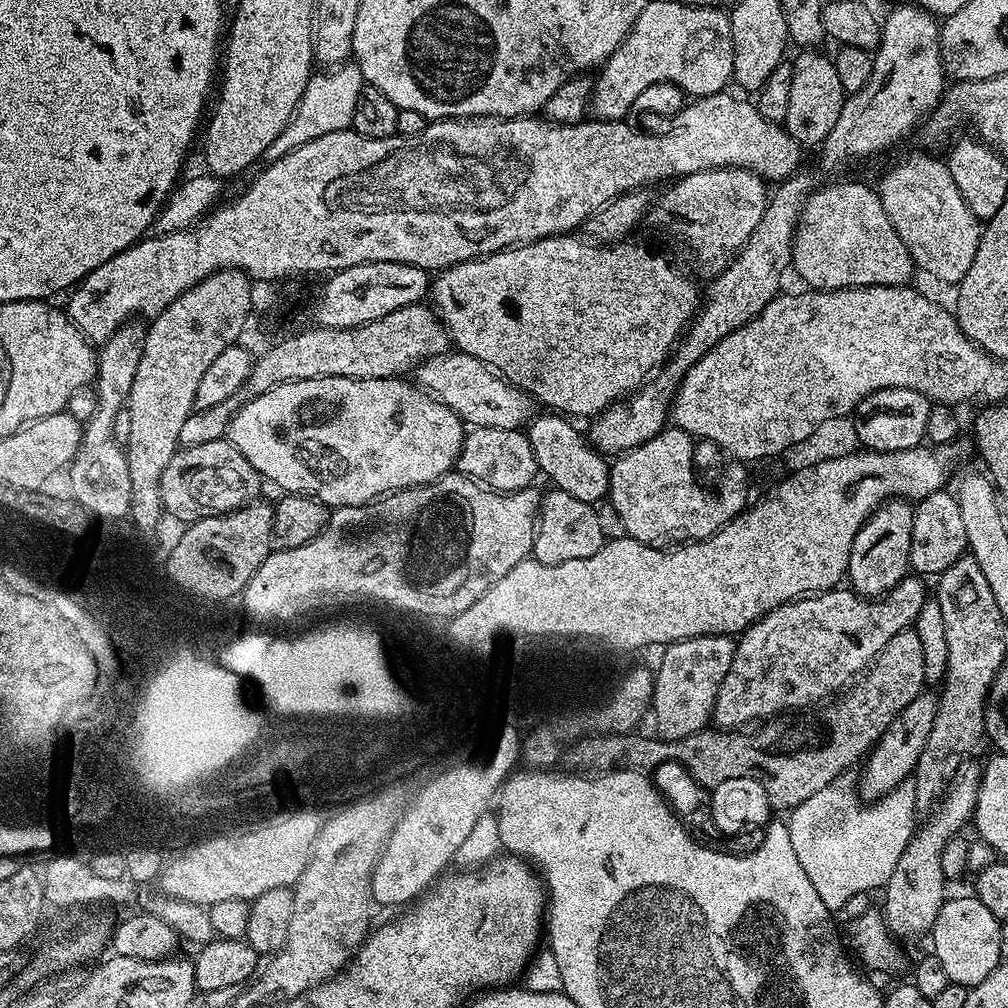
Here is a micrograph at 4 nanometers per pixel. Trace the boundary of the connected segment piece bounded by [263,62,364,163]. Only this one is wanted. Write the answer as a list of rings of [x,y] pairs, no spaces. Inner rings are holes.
[[[352,62],[315,73],[308,80],[306,90],[303,91],[303,96],[290,122],[287,123],[286,130],[281,132],[264,152],[265,161],[272,163],[290,151],[304,146],[306,142],[322,137],[323,134],[347,131],[352,125],[355,103],[358,102],[358,94],[363,87],[361,70]]]

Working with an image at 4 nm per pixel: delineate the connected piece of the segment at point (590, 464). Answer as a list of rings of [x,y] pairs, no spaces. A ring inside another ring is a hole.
[[[560,414],[544,415],[548,416],[537,415],[526,428],[530,450],[534,450],[537,469],[543,475],[545,472],[556,483],[553,485],[559,491],[578,498],[578,502],[599,505],[599,500],[603,501],[608,495],[612,473],[609,461],[594,450],[593,445],[586,439],[585,433],[583,436],[572,425],[575,423],[571,419]]]

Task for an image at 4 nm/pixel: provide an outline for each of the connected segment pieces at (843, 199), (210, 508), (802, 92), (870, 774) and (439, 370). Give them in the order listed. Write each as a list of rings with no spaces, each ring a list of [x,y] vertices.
[[[848,180],[845,184],[828,184],[817,187],[804,201],[792,241],[791,271],[797,272],[812,290],[833,292],[839,288],[869,288],[870,286],[894,286],[899,288],[913,279],[914,265],[910,253],[898,236],[877,189],[871,184],[859,184]]]
[[[225,438],[202,442],[202,446],[184,446],[174,453],[170,464],[162,471],[160,486],[163,511],[183,520],[189,526],[207,516],[220,516],[252,504],[259,497],[256,495],[260,492],[260,484],[262,485],[260,473],[254,470],[254,466],[250,466],[250,462],[246,462],[246,458],[242,458],[242,454],[232,445],[231,440]]]
[[[804,50],[799,55],[800,57],[791,61],[793,82],[790,87],[789,106],[782,124],[802,146],[820,146],[830,134],[830,130],[834,130],[838,114],[842,114],[846,93],[831,55],[823,56],[820,50]]]
[[[925,690],[914,698],[914,702],[910,702],[910,706],[906,706],[906,710],[902,710],[902,714],[898,714],[898,718],[894,718],[894,722],[890,722],[858,772],[858,791],[865,801],[880,800],[889,790],[897,788],[915,773],[918,758],[922,758],[922,750],[926,750],[926,738],[930,738],[930,726],[934,726],[937,710],[937,693]]]
[[[449,350],[424,361],[415,369],[414,380],[434,399],[450,406],[450,410],[472,428],[523,429],[534,416],[534,401],[528,393],[493,372],[478,358],[459,350]]]

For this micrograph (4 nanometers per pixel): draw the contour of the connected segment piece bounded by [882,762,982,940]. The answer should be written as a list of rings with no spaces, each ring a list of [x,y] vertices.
[[[969,762],[961,763],[960,768],[954,774],[954,778],[951,782],[948,783],[948,789],[944,791],[944,797],[940,799],[939,804],[936,805],[935,808],[932,809],[930,815],[927,817],[928,820],[919,825],[916,829],[916,835],[913,836],[912,841],[906,846],[906,850],[902,854],[902,858],[898,858],[898,866],[894,866],[894,874],[890,874],[890,878],[888,879],[888,883],[884,885],[882,889],[882,895],[884,895],[884,908],[882,907],[882,915],[885,922],[888,923],[888,929],[893,933],[894,936],[906,940],[906,938],[912,938],[914,936],[920,936],[923,934],[931,933],[932,924],[938,918],[938,910],[942,905],[944,905],[944,901],[946,899],[946,893],[944,893],[944,887],[946,887],[946,881],[944,879],[944,875],[942,874],[942,850],[946,850],[946,842],[950,842],[950,838],[954,838],[955,836],[961,835],[965,830],[964,827],[969,827],[970,821],[975,817],[976,814],[976,803],[978,802],[978,792],[980,790],[980,774],[982,771],[981,765],[977,764],[968,764]]]

